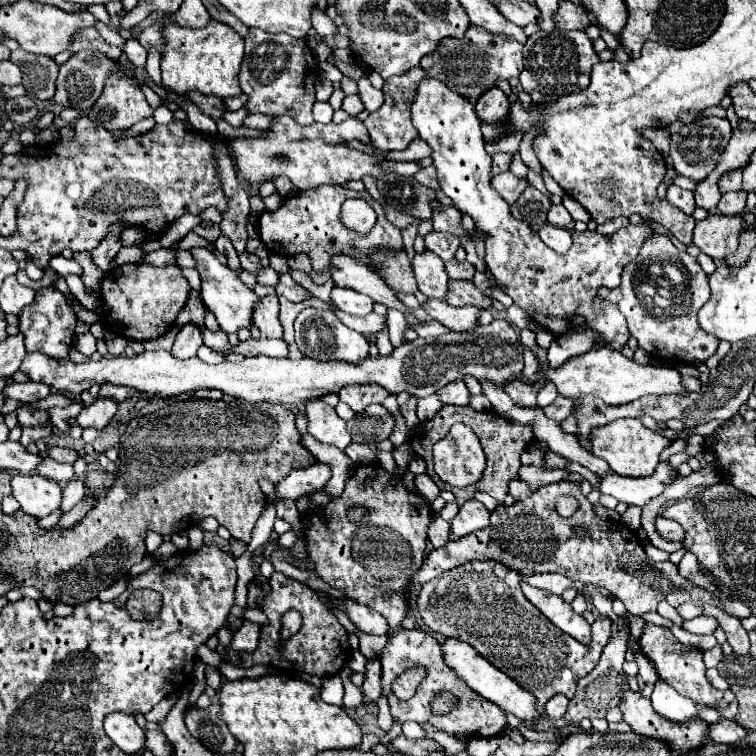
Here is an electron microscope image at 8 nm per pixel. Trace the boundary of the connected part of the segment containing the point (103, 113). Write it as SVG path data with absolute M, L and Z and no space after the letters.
M115 76L107 80L101 98L89 110L89 118L109 130L113 138L121 138L133 124L151 114L153 108L135 86L135 80L119 80Z

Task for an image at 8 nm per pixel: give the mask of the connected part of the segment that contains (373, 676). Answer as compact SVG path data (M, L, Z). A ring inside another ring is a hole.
M371 658L367 662L363 694L365 694L367 702L377 702L377 698L381 696L381 662L377 658Z

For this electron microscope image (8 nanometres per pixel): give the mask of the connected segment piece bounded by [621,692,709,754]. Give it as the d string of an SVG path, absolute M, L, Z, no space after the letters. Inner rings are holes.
M629 692L627 698L623 698L623 706L621 706L621 712L623 712L623 720L631 726L631 730L639 736L645 736L645 738L655 738L655 740L663 740L671 746L673 752L677 754L685 754L689 750L697 750L701 744L705 744L709 740L707 736L707 730L709 730L709 724L701 718L691 718L687 722L671 722L667 718L663 718L661 714L657 714L651 706L651 698L645 698L641 694L635 694L635 692Z

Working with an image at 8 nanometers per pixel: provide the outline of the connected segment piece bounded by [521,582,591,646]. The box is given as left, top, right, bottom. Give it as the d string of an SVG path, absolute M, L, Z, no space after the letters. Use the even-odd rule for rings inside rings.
M523 582L521 586L525 598L537 606L541 610L541 614L545 614L559 630L563 630L565 634L569 634L571 638L579 640L581 644L589 646L591 644L591 630L589 630L589 622L575 614L571 604L563 602L561 596L555 596L555 594L545 594L541 592L539 588L533 588L529 584Z

